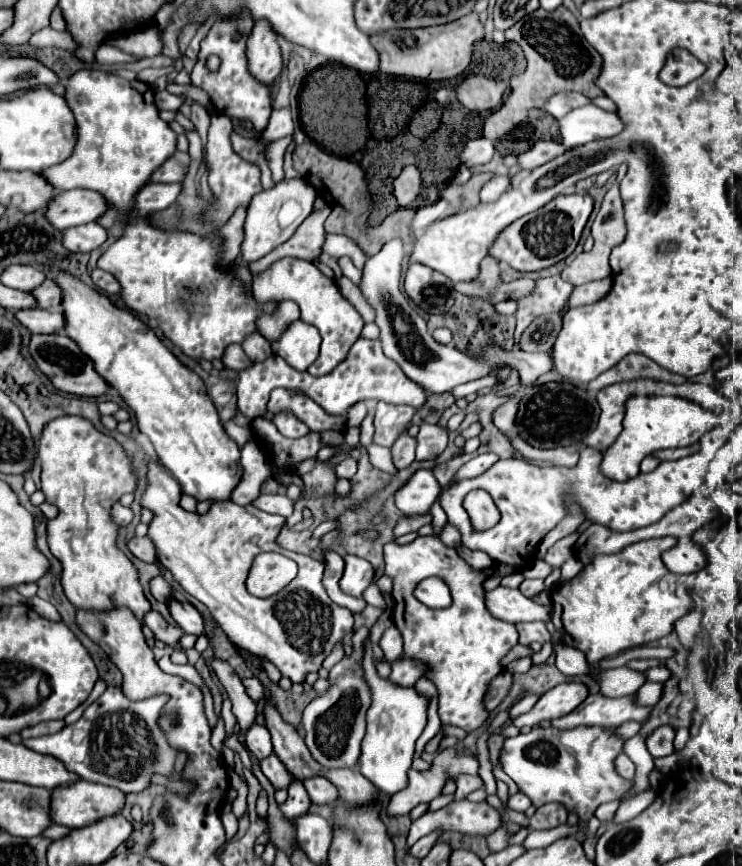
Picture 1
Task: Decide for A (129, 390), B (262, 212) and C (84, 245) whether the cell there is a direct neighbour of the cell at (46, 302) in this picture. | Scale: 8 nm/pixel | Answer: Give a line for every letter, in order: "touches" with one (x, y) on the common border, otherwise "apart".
A: touches (60, 288)
B: apart
C: apart

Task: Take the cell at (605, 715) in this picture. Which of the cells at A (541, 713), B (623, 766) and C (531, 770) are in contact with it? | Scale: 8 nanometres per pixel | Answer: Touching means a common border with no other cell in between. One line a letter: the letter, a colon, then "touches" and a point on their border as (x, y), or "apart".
A: touches (582, 701)
B: apart
C: touches (583, 727)

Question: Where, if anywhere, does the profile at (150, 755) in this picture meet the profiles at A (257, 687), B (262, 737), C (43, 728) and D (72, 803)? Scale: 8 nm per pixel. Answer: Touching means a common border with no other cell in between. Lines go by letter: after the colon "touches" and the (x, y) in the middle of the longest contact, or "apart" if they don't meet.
A: apart
B: apart
C: touches (45, 734)
D: touches (103, 784)

